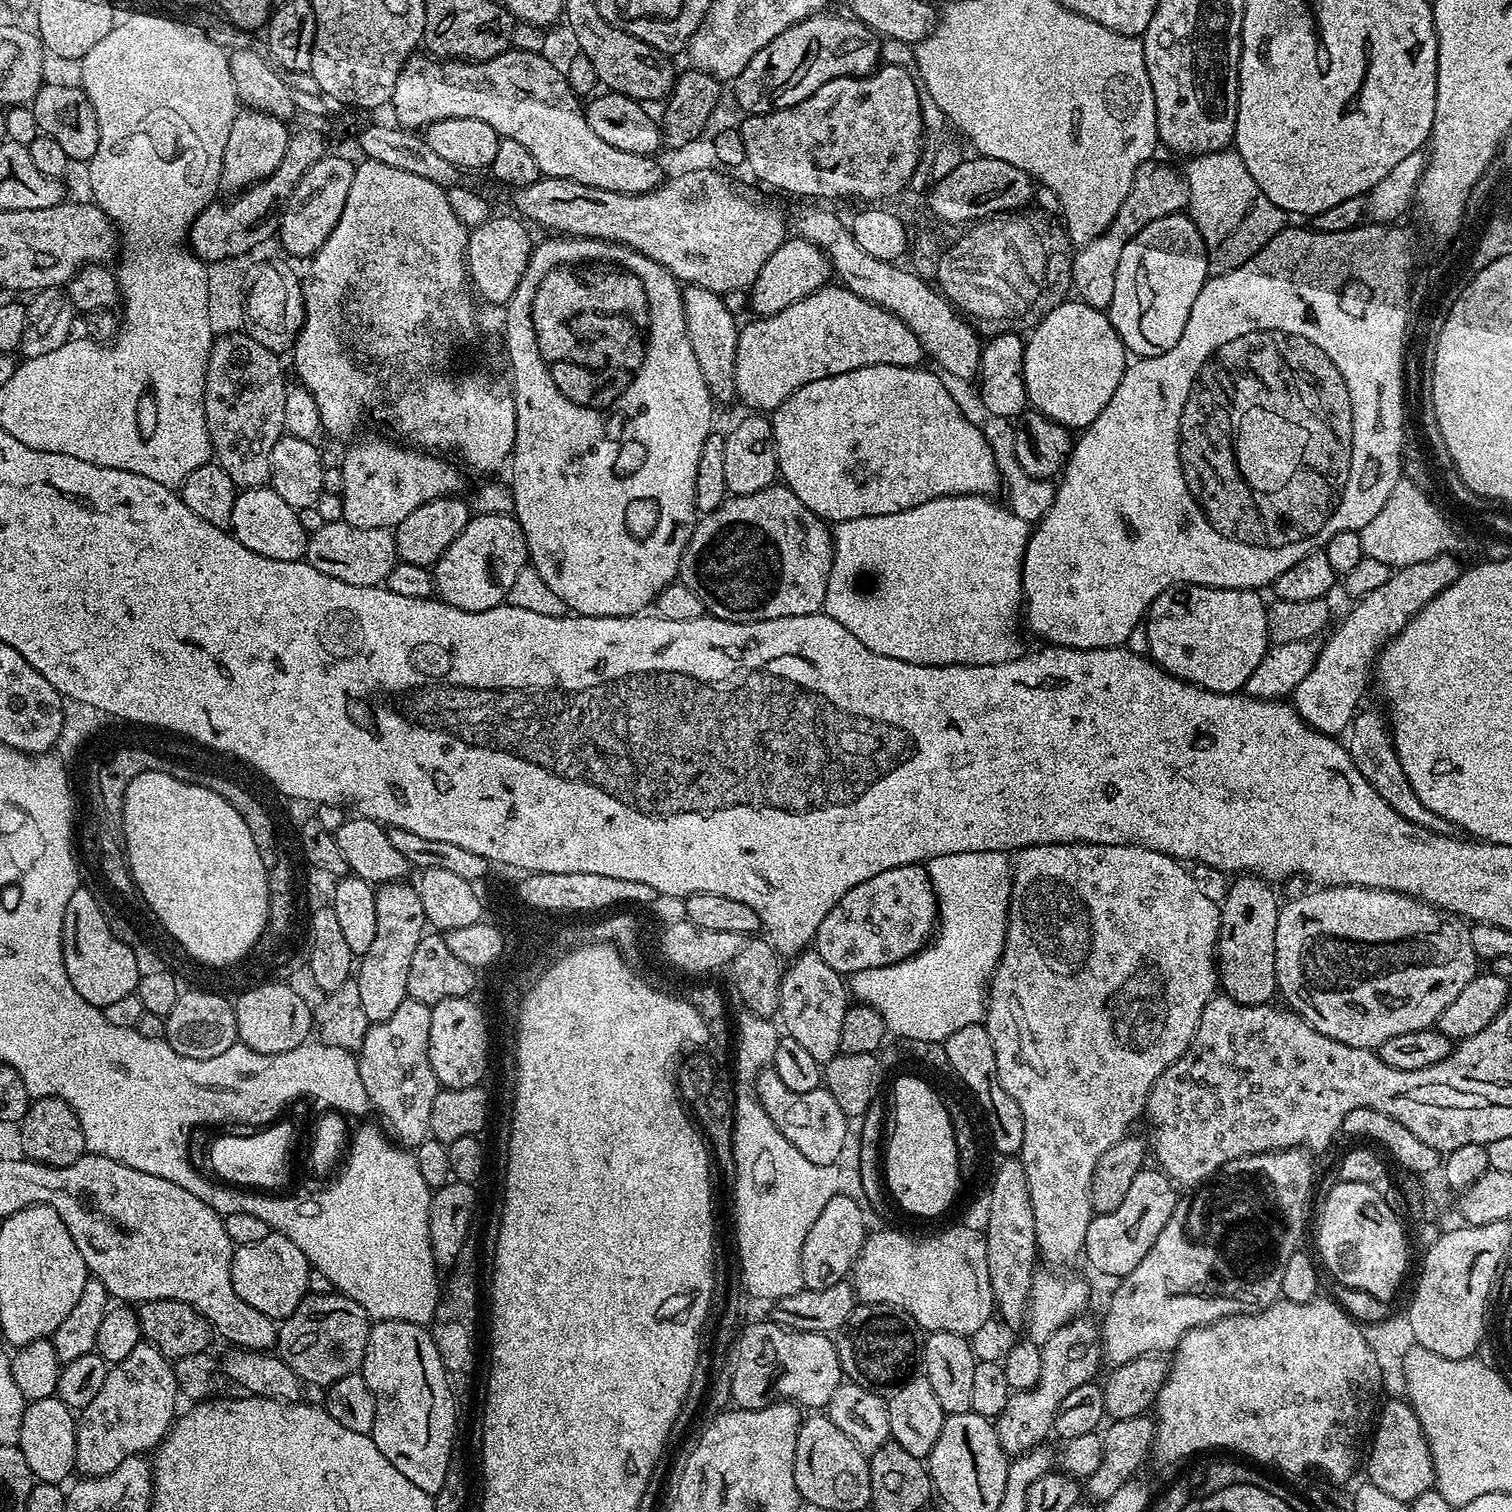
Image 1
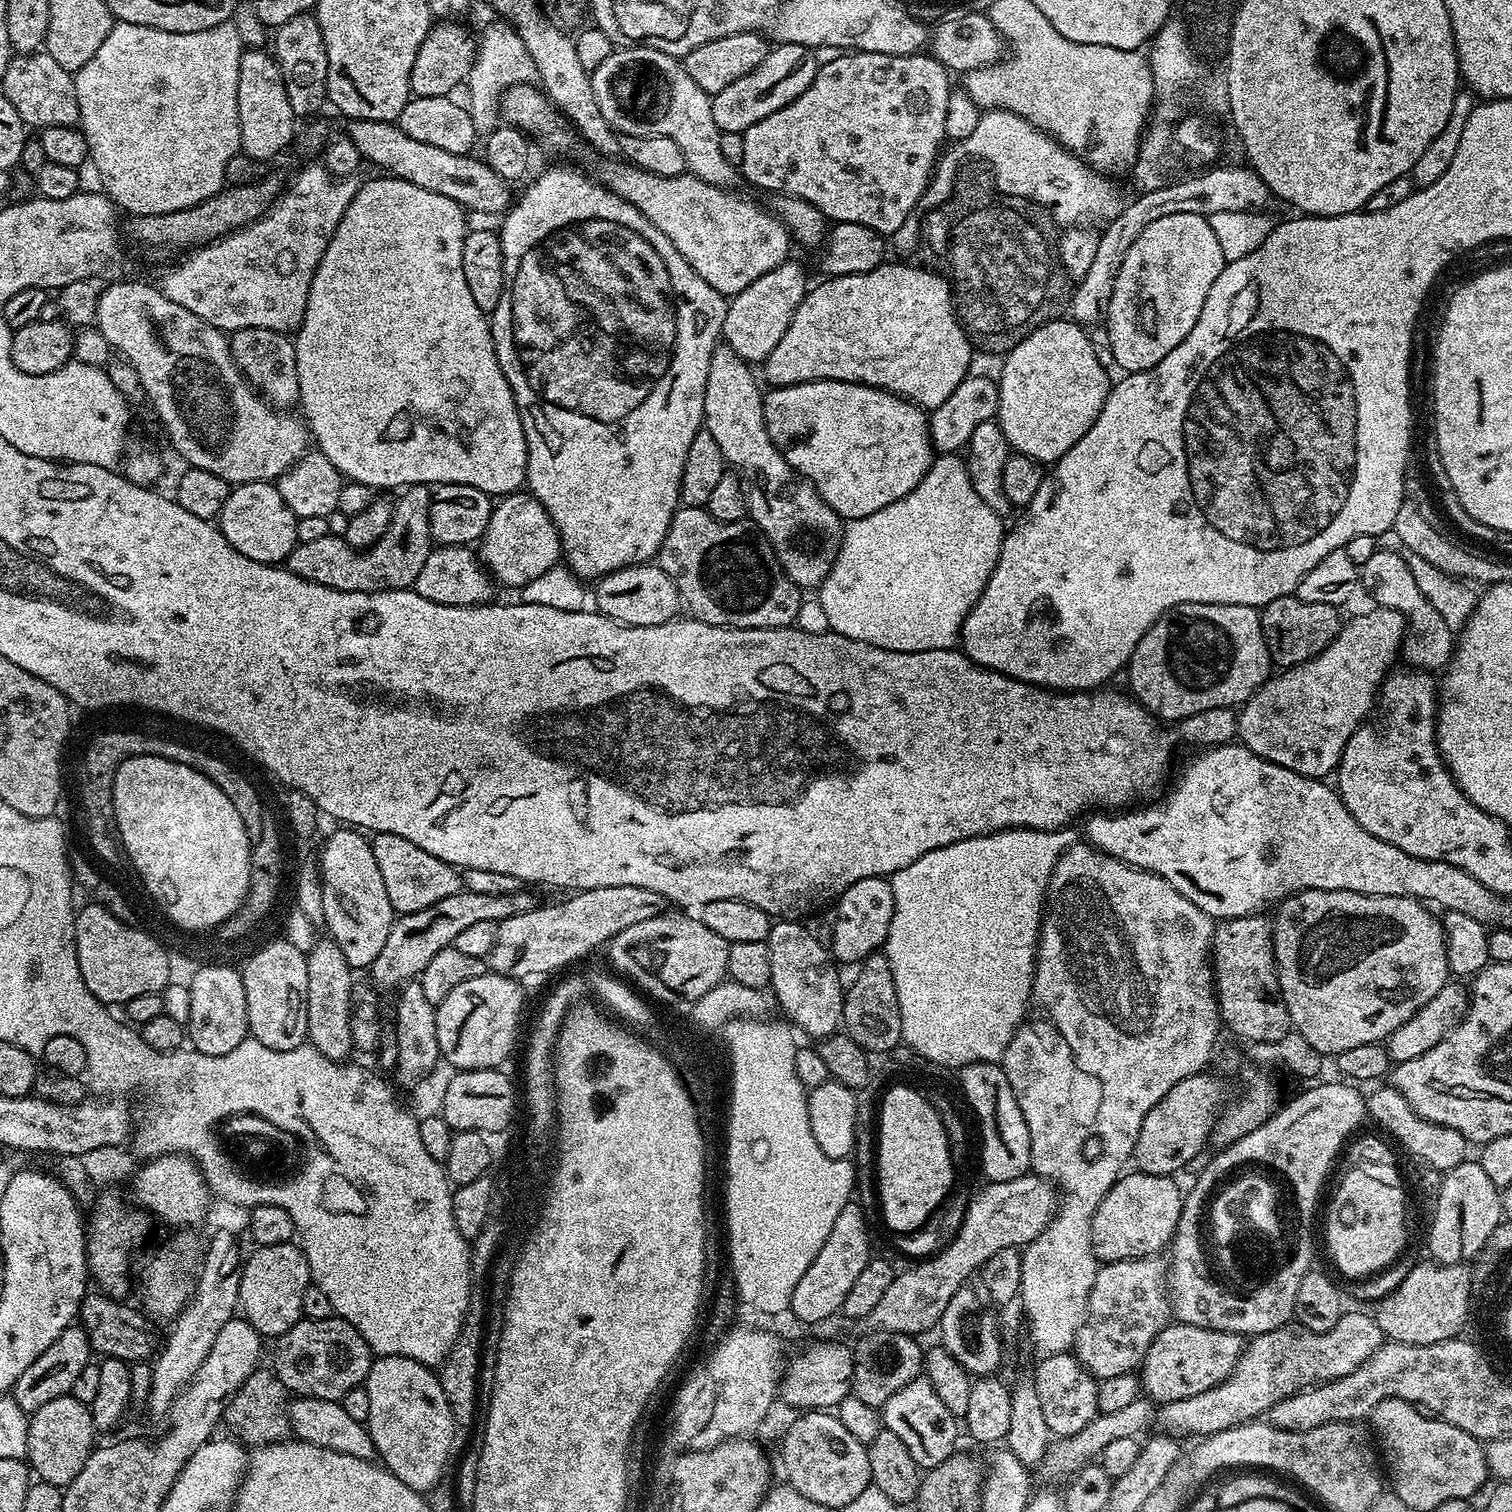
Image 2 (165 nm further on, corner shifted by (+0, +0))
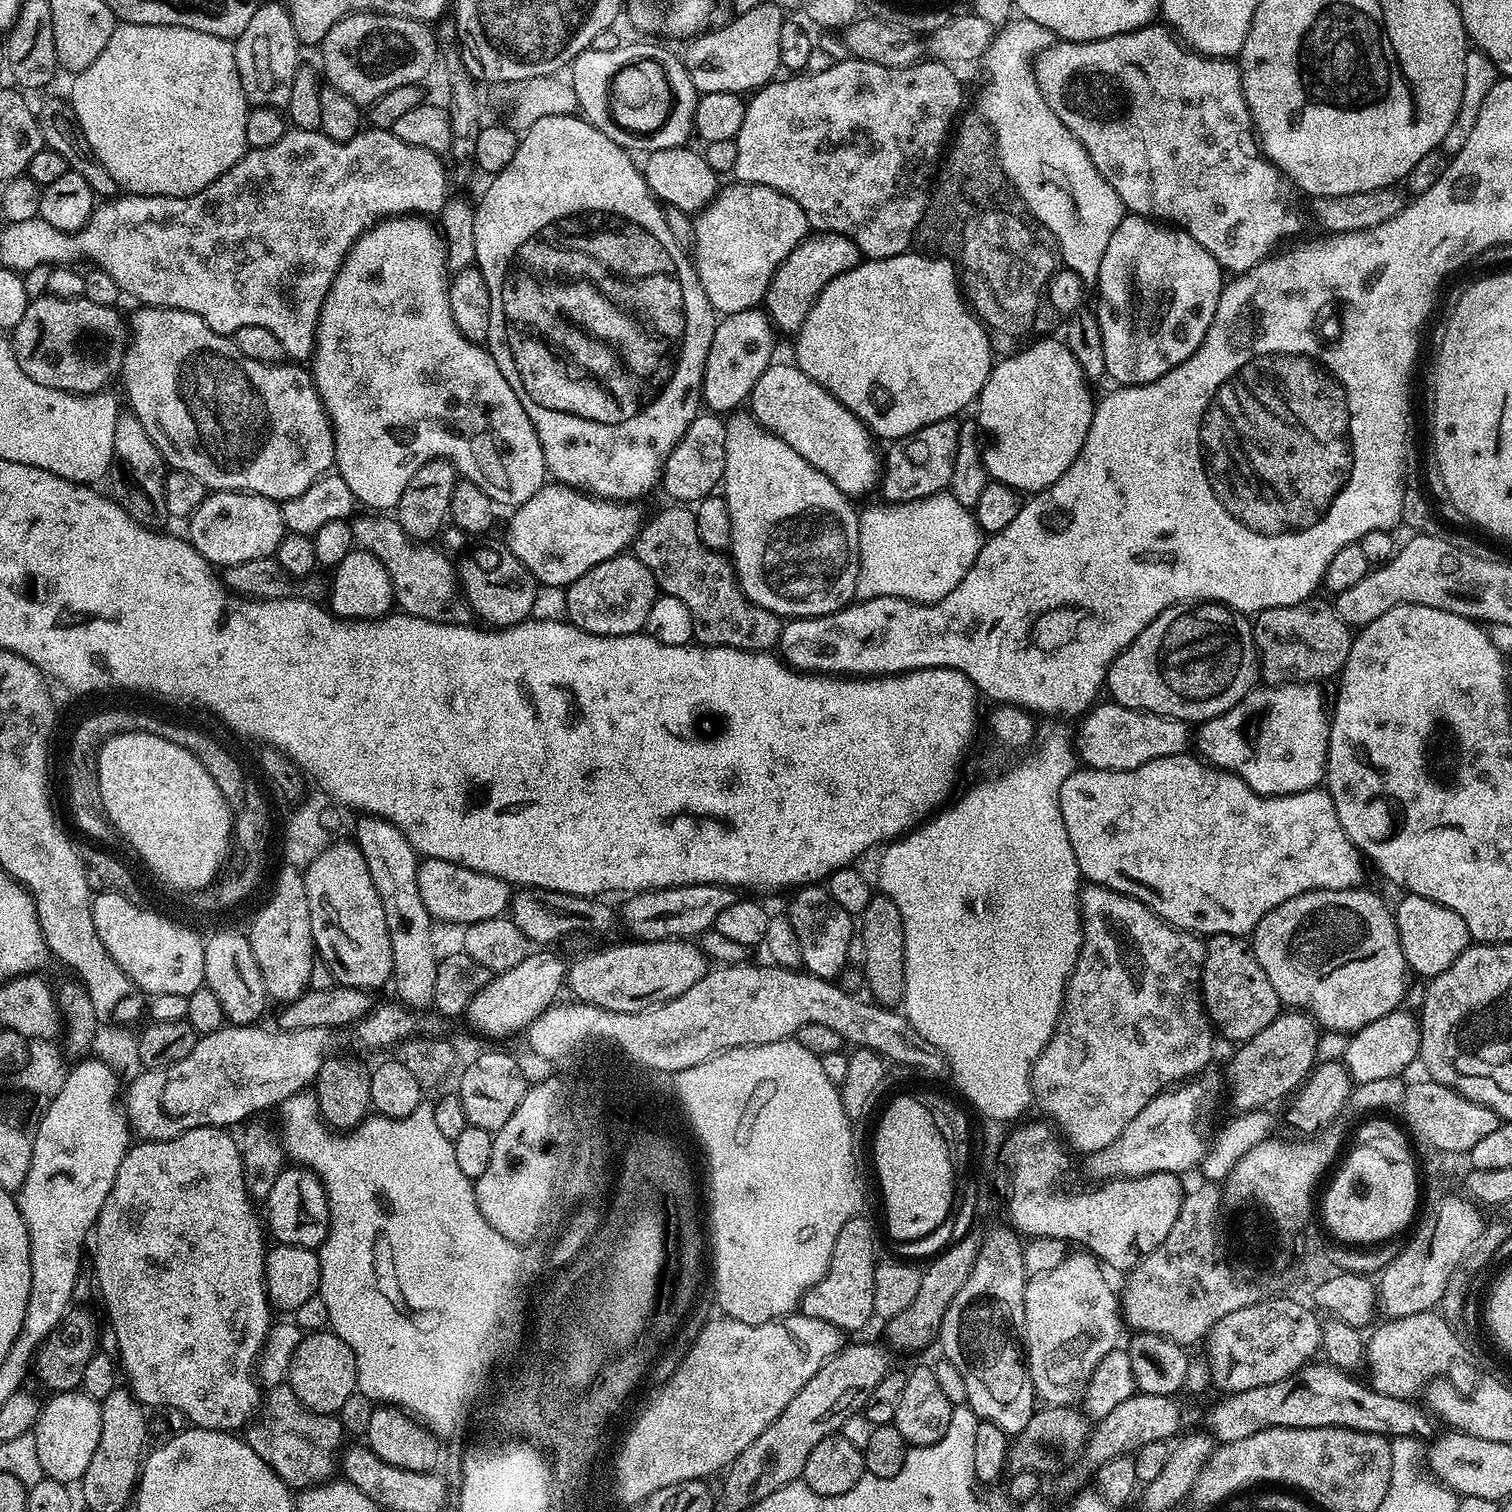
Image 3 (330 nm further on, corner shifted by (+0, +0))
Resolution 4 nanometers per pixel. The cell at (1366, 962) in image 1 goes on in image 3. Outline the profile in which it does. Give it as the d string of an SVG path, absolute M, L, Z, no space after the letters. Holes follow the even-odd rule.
M1361 886L1303 892L1267 912L1250 933L1252 953L1258 966L1266 970L1266 978L1270 978L1281 1005L1307 1014L1321 1029L1351 1034L1403 1005L1400 1003L1408 988L1410 969L1398 938L1396 918L1382 897L1366 889Z

